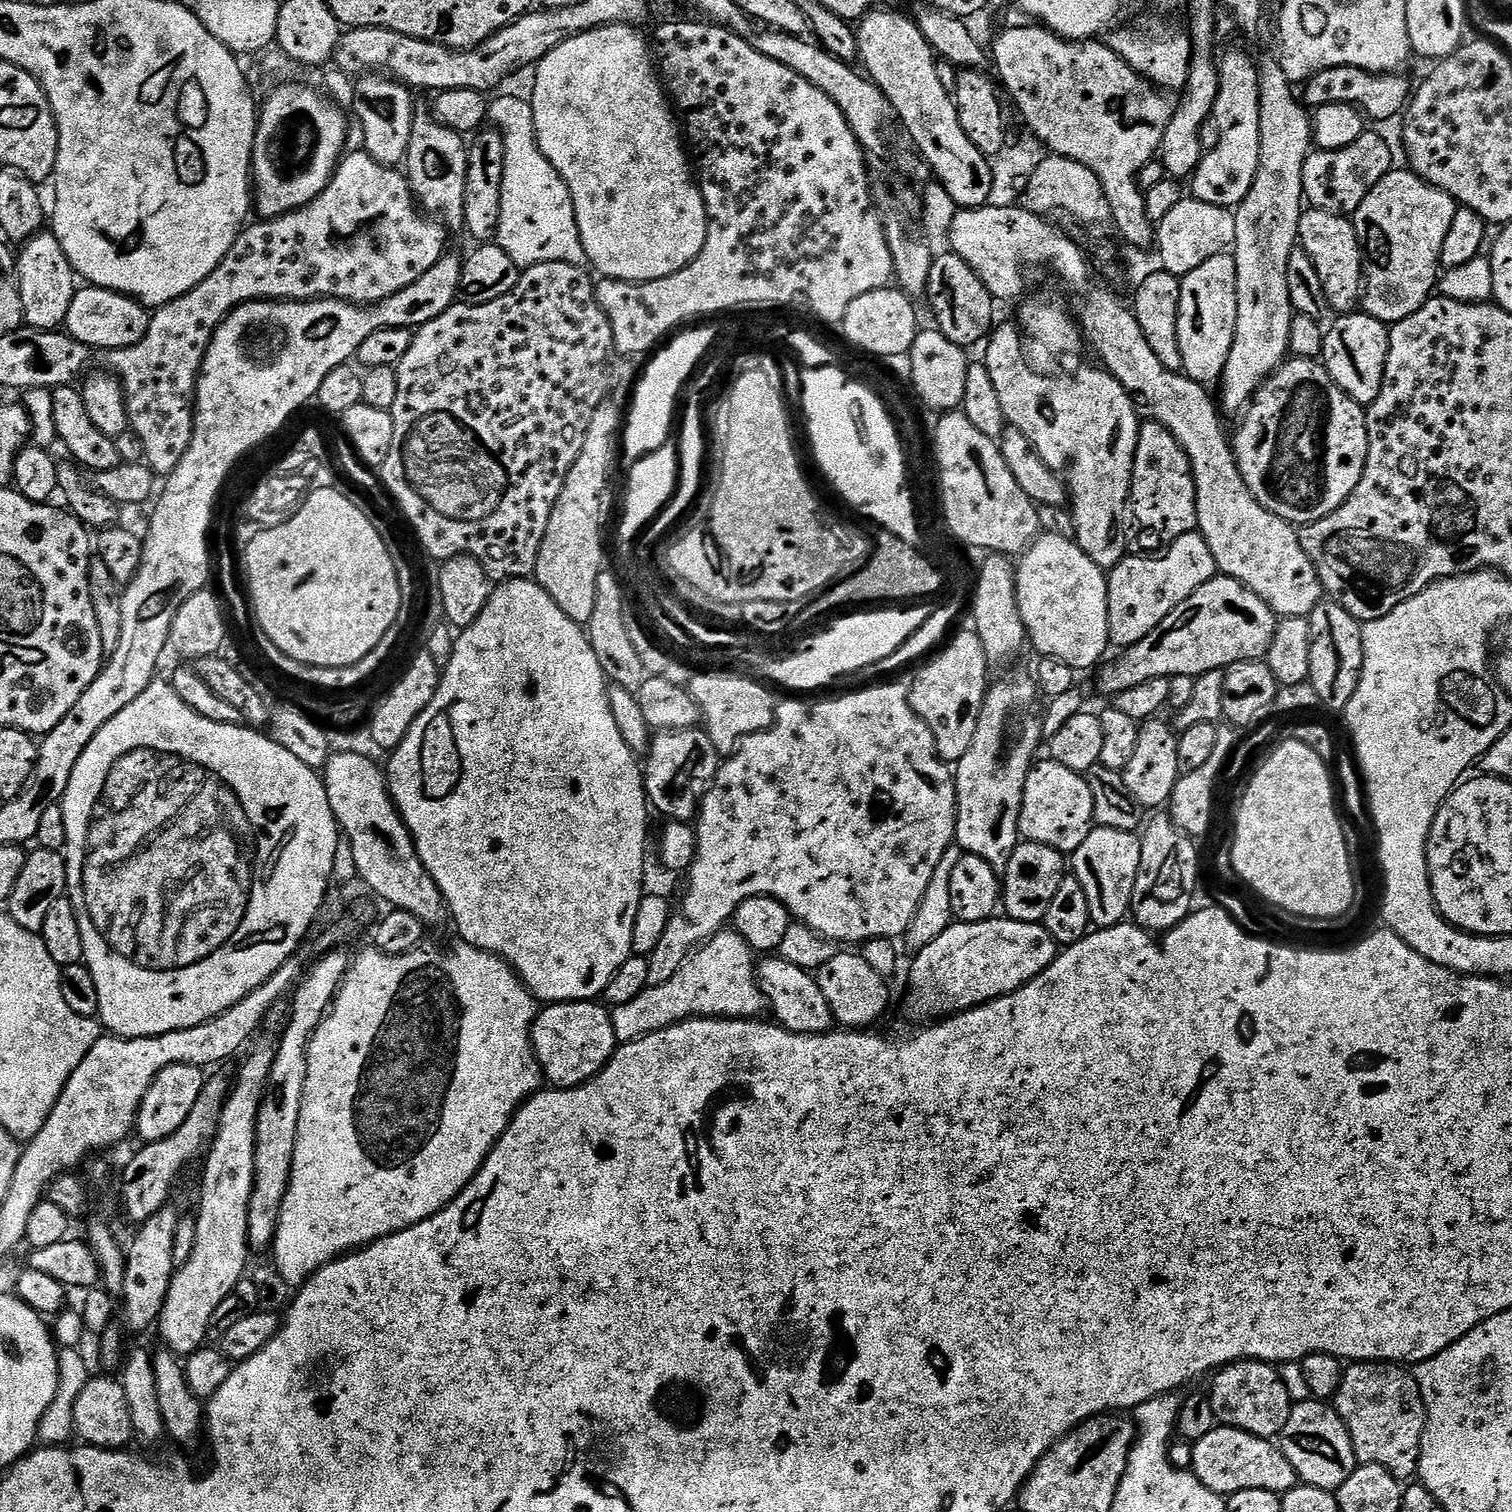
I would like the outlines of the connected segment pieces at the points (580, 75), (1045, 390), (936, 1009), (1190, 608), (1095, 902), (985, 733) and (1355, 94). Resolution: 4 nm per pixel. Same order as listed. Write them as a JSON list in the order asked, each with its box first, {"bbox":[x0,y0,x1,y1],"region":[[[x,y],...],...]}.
[{"bbox":[530,24,708,282],"region":[[[611,24],[594,30],[586,30],[586,34],[578,34],[558,46],[554,46],[554,50],[550,50],[550,54],[546,54],[540,59],[540,63],[535,65],[534,72],[536,72],[536,81],[532,84],[530,103],[534,110],[536,141],[542,154],[551,162],[554,170],[558,170],[558,174],[570,190],[570,198],[574,202],[574,214],[578,222],[578,234],[582,238],[582,246],[588,255],[588,264],[591,267],[596,267],[601,272],[599,275],[609,280],[643,282],[666,278],[670,274],[682,270],[690,262],[694,262],[694,258],[698,258],[698,254],[706,242],[708,233],[706,206],[700,193],[697,177],[694,175],[693,165],[690,163],[689,153],[686,151],[685,141],[682,139],[681,129],[678,127],[677,117],[674,115],[669,97],[658,79],[649,41],[648,44],[644,41],[640,30],[631,24]]]},{"bbox":[982,323,1142,570],"region":[[[1015,323],[1004,324],[993,327],[987,341],[982,362],[986,366],[986,370],[990,372],[990,379],[994,384],[994,390],[998,392],[998,402],[1002,404],[1002,414],[1005,421],[1011,427],[1017,428],[1022,434],[1026,434],[1026,438],[1032,443],[1032,448],[1037,454],[1046,462],[1046,466],[1055,476],[1060,477],[1060,481],[1064,483],[1064,487],[1068,490],[1068,499],[1070,501],[1070,509],[1072,508],[1072,528],[1074,539],[1077,546],[1081,548],[1090,558],[1090,562],[1094,562],[1099,568],[1111,570],[1120,565],[1124,561],[1128,540],[1124,537],[1124,516],[1126,520],[1126,513],[1130,508],[1130,497],[1132,494],[1132,471],[1134,470],[1134,458],[1136,457],[1136,447],[1138,446],[1138,438],[1140,437],[1140,426],[1142,423],[1141,417],[1138,415],[1136,405],[1133,404],[1132,399],[1126,394],[1126,390],[1121,386],[1117,380],[1111,376],[1103,367],[1095,366],[1096,368],[1084,368],[1076,377],[1073,378],[1069,384],[1059,384],[1056,380],[1051,380],[1048,376],[1043,376],[1040,372],[1035,372],[1034,369],[1028,368],[1028,360],[1024,357],[1024,344],[1022,339],[1022,332]]]},{"bbox":[908,918,1058,1022],"region":[[[993,918],[982,922],[949,924],[938,938],[923,945],[908,968],[908,1012],[916,1022],[935,1022],[949,1016],[957,1016],[971,1008],[977,1008],[991,1000],[1002,998],[1026,986],[1038,974],[1042,974],[1058,955],[1056,939],[1044,929],[1043,923],[1031,924],[1007,918]]]},{"bbox":[1096,574,1277,698],"region":[[[1217,574],[1210,582],[1198,586],[1186,602],[1166,614],[1166,618],[1142,638],[1142,642],[1123,649],[1113,664],[1105,663],[1099,669],[1096,684],[1105,698],[1111,698],[1122,690],[1130,690],[1130,686],[1150,682],[1150,678],[1197,677],[1210,670],[1228,668],[1234,662],[1259,660],[1267,657],[1277,623],[1276,613],[1258,598],[1258,594],[1234,578]]]},{"bbox":[1071,827,1142,929],"region":[[[1093,827],[1092,833],[1078,846],[1078,850],[1071,853],[1071,875],[1082,882],[1082,890],[1086,894],[1086,903],[1090,905],[1090,918],[1097,929],[1113,928],[1115,924],[1125,923],[1132,907],[1132,895],[1134,894],[1134,882],[1138,878],[1138,866],[1142,862],[1142,846],[1140,836],[1136,832],[1123,832],[1113,828]]]},{"bbox":[954,672,1042,874],"region":[[[1008,672],[1001,680],[993,679],[986,695],[984,705],[978,718],[978,730],[974,730],[974,742],[970,742],[970,750],[954,764],[954,779],[956,782],[956,839],[955,843],[969,856],[977,856],[987,862],[997,872],[1003,874],[1010,862],[1010,854],[1014,854],[1016,845],[1021,843],[1020,834],[1020,811],[1022,810],[1022,798],[1026,790],[1026,778],[1030,774],[1034,761],[1037,759],[1036,750],[1042,745],[1041,737],[1041,713],[1036,713],[1036,700],[1038,701],[1038,689],[1036,681],[1031,675],[1024,672]]]},{"bbox":[1302,66,1410,121],"region":[[[1338,66],[1315,72],[1302,85],[1302,100],[1309,109],[1315,110],[1327,104],[1354,104],[1369,121],[1392,120],[1407,109],[1410,87],[1404,74],[1373,74],[1354,66]]]}]

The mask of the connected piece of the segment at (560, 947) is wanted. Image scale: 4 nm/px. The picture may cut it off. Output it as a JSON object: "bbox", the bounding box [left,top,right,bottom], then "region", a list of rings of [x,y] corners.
{"bbox":[386,579,650,1005],"region":[[[535,579],[506,580],[497,583],[492,589],[486,606],[482,606],[482,614],[478,614],[478,618],[474,618],[472,625],[463,629],[455,637],[453,654],[450,655],[449,665],[443,668],[440,673],[440,685],[430,702],[430,706],[426,706],[426,710],[422,710],[422,714],[416,719],[414,726],[410,726],[406,738],[402,738],[400,745],[389,756],[392,757],[388,760],[388,768],[386,764],[386,779],[388,792],[392,795],[392,803],[396,805],[400,819],[404,821],[408,833],[412,836],[412,841],[416,844],[416,852],[420,856],[420,861],[426,866],[430,878],[434,878],[438,890],[444,896],[451,923],[456,923],[456,928],[460,931],[459,939],[472,948],[502,957],[514,969],[520,981],[527,986],[528,991],[536,997],[537,1001],[543,1002],[545,1005],[575,1004],[577,1000],[595,1001],[597,998],[603,997],[606,986],[610,986],[610,978],[614,978],[614,974],[618,974],[618,966],[622,966],[622,962],[626,962],[632,955],[634,914],[638,914],[638,902],[646,892],[646,888],[644,888],[644,851],[648,848],[650,805],[644,789],[641,761],[638,759],[637,753],[633,752],[630,746],[626,746],[626,742],[622,742],[622,733],[618,731],[618,725],[614,723],[614,714],[610,714],[606,677],[598,662],[598,654],[594,654],[594,650],[590,646],[585,629],[570,618],[566,618],[566,614],[562,614],[562,610],[558,610],[558,602],[554,602],[554,598],[550,598],[550,594],[546,594],[546,590],[542,590],[542,586],[536,583]]]}

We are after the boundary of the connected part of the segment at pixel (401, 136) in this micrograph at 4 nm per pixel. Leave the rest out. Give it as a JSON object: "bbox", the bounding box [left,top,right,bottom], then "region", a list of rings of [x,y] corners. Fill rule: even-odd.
{"bbox":[352,74,417,166],"region":[[[368,74],[357,79],[356,97],[352,108],[356,111],[356,120],[364,131],[363,151],[367,152],[374,162],[389,166],[400,166],[405,163],[410,146],[410,130],[416,117],[417,105],[412,105],[413,93],[404,85],[389,80],[379,74]]]}

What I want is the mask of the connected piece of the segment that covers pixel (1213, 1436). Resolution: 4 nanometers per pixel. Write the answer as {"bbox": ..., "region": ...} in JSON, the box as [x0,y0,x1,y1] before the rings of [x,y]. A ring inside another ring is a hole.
{"bbox":[1191,1426,1298,1497],"region":[[[1215,1426],[1206,1438],[1191,1445],[1193,1462],[1191,1471],[1206,1486],[1222,1497],[1238,1494],[1238,1490],[1270,1490],[1281,1494],[1297,1487],[1298,1477],[1290,1458],[1271,1439],[1255,1436],[1246,1430]]]}

